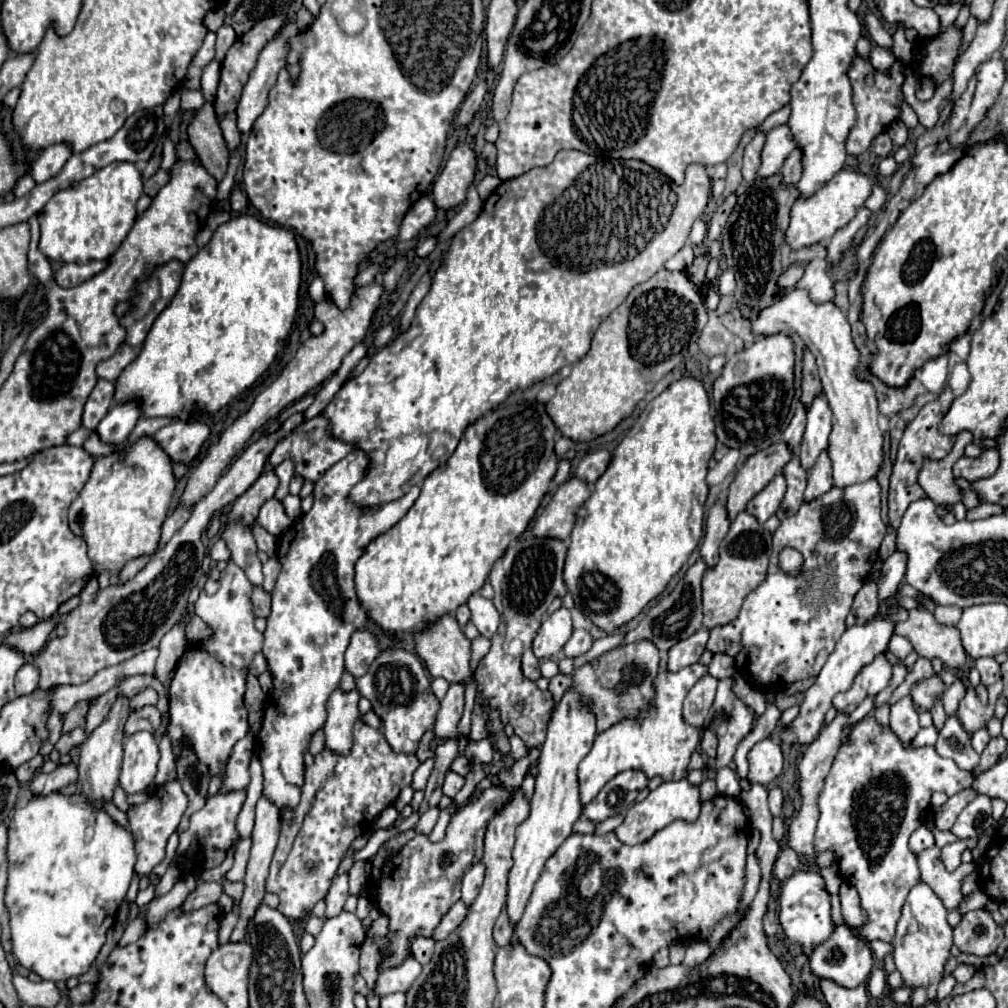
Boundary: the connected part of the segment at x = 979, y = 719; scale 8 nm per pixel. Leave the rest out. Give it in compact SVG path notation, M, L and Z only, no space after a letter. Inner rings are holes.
M966 688L966 696L960 700L960 706L958 706L958 712L956 712L958 720L962 722L964 730L966 732L976 732L978 728L984 728L988 718L992 716L992 708L984 706L978 696L976 696L976 690L974 688Z

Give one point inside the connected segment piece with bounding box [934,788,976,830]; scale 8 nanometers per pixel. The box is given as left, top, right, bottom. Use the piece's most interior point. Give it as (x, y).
(944, 817)

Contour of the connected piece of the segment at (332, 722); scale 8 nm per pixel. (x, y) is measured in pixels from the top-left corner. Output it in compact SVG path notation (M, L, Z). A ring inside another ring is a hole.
M338 688L336 692L332 692L326 704L326 714L328 714L324 724L326 748L340 756L350 754L350 748L352 748L352 726L360 718L358 700L360 700L360 694L356 690L344 694Z

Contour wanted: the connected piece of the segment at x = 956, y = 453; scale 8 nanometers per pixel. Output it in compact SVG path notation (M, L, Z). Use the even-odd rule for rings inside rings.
M960 432L952 452L944 460L926 460L922 472L918 474L918 482L926 490L928 498L940 504L956 504L962 502L962 490L956 486L952 476L952 466L958 458L964 456L964 448L972 442L970 432Z

